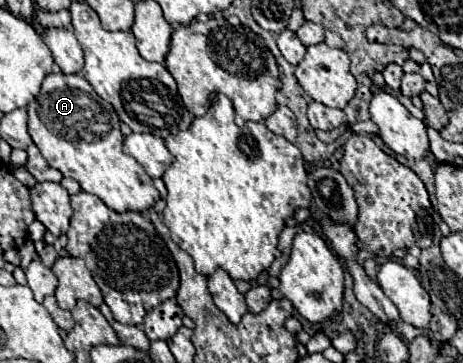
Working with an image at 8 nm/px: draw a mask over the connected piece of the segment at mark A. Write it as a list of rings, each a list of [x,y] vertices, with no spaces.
[[[51,73],[45,77],[41,91],[27,105],[27,131],[41,155],[63,177],[75,179],[83,191],[97,195],[117,213],[145,211],[159,199],[159,191],[145,169],[121,151],[123,135],[113,105],[103,101],[81,73]]]

